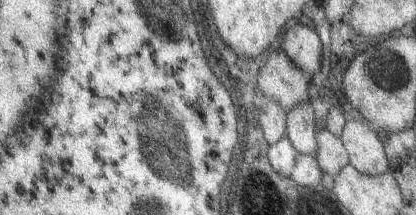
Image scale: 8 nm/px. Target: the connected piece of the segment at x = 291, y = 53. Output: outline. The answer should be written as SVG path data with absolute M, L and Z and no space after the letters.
M297 23L289 26L280 34L278 48L307 77L318 72L322 48L315 30Z

